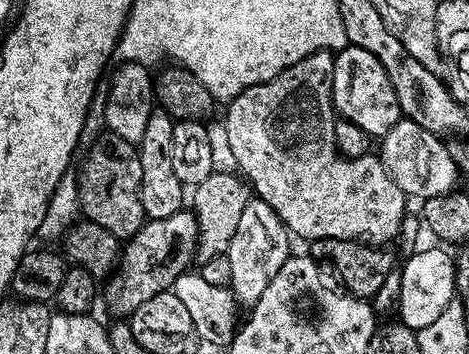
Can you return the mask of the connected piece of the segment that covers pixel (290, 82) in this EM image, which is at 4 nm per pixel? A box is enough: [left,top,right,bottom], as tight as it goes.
[222,51,406,243]

